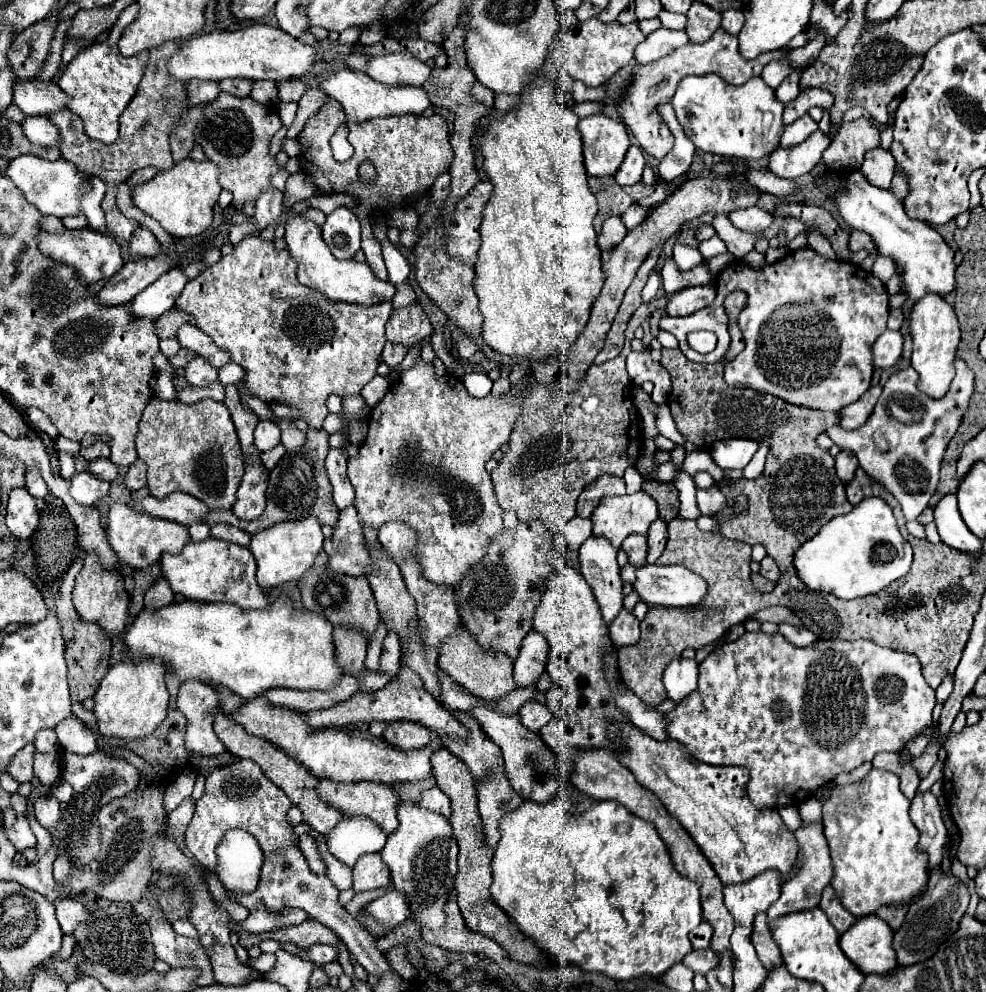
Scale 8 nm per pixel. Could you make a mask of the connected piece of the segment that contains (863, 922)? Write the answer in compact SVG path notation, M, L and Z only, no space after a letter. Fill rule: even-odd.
M858 917L856 923L840 935L840 947L854 965L860 965L862 973L888 973L898 967L892 935L894 931L880 917Z

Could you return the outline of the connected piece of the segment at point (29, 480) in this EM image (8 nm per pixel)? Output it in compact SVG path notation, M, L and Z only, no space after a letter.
M32 465L32 467L28 467L28 471L26 471L26 489L28 489L28 493L32 495L32 497L36 497L36 499L44 499L50 491L48 491L48 485L46 485L46 481L40 477L40 469L36 467L36 465Z

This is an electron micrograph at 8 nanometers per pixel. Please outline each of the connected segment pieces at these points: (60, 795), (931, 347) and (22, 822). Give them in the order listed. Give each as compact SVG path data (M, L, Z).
M62 782L51 788L51 793L60 801L68 803L74 795L72 786L68 782Z
M932 293L928 297L922 297L912 305L910 311L910 337L912 337L912 367L918 371L920 379L920 391L926 395L938 399L948 391L948 385L952 381L952 363L956 357L956 347L960 341L960 329L958 329L958 319L952 309L944 301L944 297Z
M18 815L16 817L16 823L12 827L6 829L6 837L8 841L16 847L16 851L24 851L24 849L30 849L30 847L36 847L36 837L34 837L34 831L30 829L30 823L24 815Z

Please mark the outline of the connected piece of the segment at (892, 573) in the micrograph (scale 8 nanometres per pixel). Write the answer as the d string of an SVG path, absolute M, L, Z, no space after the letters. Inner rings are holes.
M868 497L868 501L856 505L848 515L828 521L818 535L800 545L792 563L798 579L810 589L850 601L878 593L892 581L904 577L910 571L912 547L900 535L890 505L880 497Z

